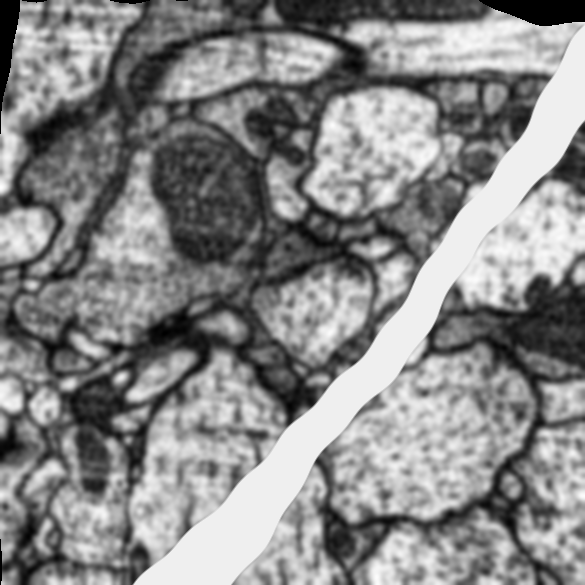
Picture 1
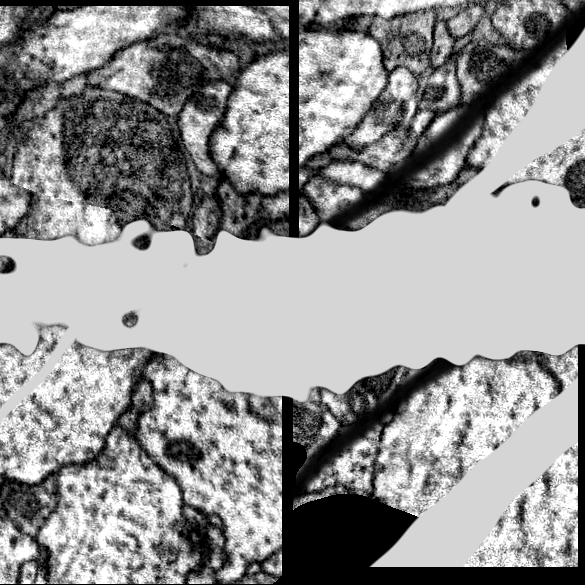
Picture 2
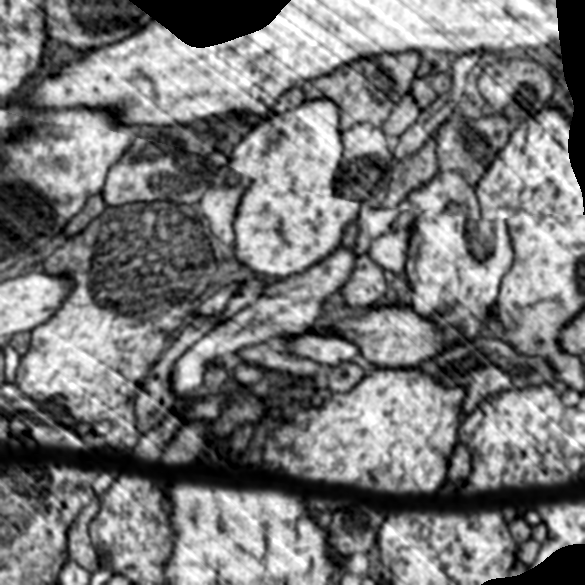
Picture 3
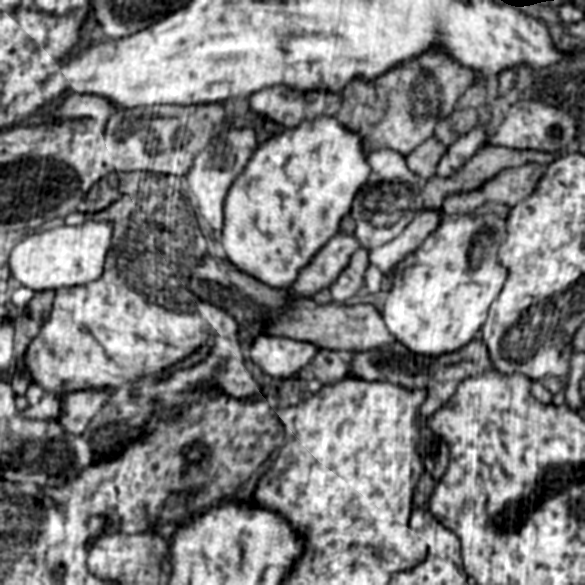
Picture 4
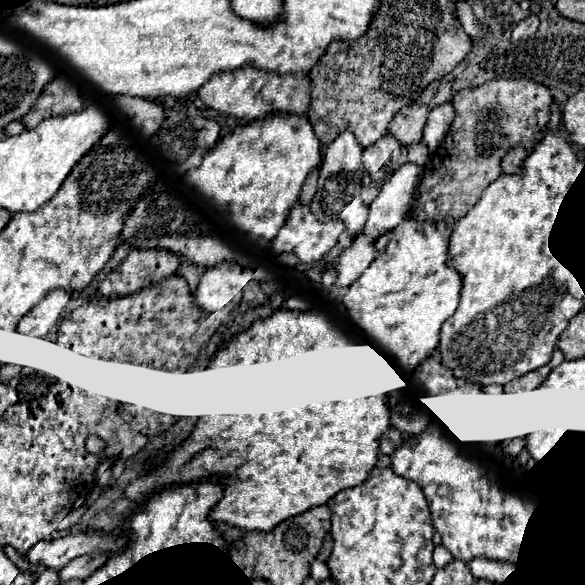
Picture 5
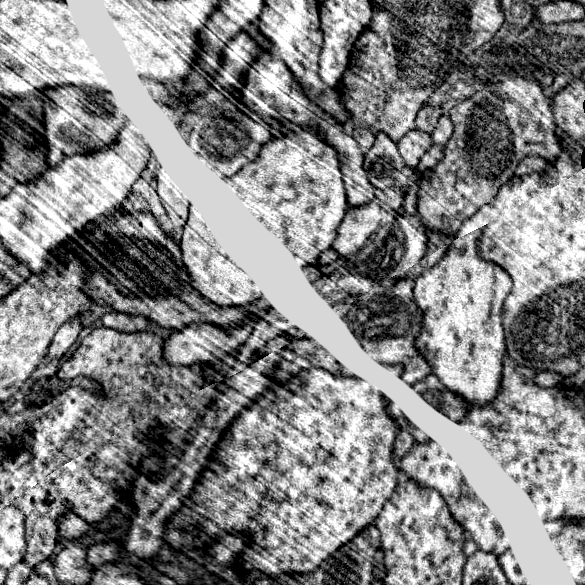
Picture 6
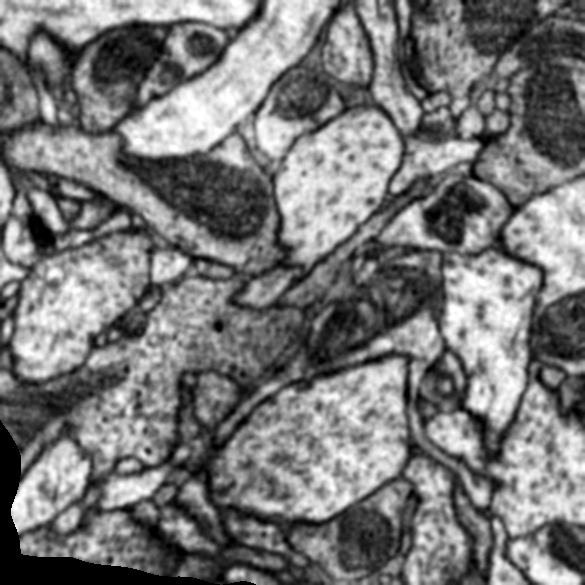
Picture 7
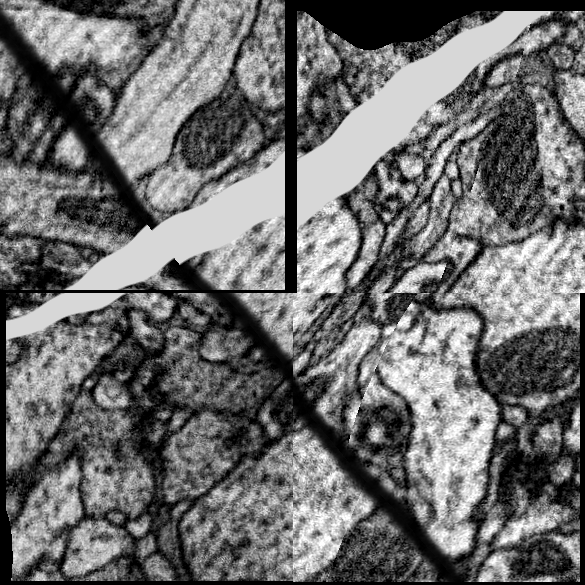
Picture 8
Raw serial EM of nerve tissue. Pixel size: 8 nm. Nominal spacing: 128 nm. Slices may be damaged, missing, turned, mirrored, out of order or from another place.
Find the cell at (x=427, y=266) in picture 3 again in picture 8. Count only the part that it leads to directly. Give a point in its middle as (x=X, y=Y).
(x=425, y=349)

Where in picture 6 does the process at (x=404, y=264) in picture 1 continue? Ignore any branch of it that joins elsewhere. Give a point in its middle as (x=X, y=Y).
(x=359, y=226)

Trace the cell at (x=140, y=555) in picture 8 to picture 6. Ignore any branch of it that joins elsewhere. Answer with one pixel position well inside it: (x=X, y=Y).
(x=104, y=554)

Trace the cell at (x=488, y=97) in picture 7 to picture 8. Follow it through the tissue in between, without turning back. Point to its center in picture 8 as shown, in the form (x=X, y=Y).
(x=441, y=199)

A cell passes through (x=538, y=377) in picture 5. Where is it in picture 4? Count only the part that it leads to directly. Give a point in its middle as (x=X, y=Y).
(x=553, y=384)

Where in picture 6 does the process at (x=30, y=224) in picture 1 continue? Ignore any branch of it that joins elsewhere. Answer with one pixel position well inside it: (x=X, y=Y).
(x=36, y=219)

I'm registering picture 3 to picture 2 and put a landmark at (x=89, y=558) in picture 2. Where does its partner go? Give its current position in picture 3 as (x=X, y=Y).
(x=413, y=563)

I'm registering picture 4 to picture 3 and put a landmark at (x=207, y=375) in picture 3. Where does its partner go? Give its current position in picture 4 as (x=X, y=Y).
(x=242, y=397)

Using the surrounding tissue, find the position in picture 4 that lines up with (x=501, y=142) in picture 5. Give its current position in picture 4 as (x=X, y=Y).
(x=520, y=170)

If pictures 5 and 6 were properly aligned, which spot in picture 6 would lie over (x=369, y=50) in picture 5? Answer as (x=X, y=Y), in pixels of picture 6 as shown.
(x=388, y=58)

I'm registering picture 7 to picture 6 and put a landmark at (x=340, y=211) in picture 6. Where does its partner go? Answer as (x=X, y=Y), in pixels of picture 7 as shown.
(x=394, y=165)

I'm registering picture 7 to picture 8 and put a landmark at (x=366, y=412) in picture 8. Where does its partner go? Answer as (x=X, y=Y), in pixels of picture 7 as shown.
(x=429, y=366)

